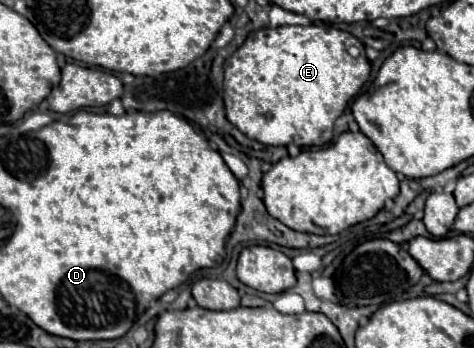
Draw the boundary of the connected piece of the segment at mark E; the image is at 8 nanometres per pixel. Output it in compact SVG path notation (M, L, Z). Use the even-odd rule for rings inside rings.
M309 24L309 26L279 26L279 28L261 28L255 30L247 36L247 40L243 42L243 46L225 62L225 82L223 82L223 101L226 110L226 117L233 126L237 126L245 136L249 136L251 140L257 140L261 144L267 146L287 146L287 144L297 144L297 146L313 147L323 146L327 142L331 142L333 138L333 124L335 120L343 114L345 106L349 104L349 100L359 94L359 90L363 88L363 84L369 80L371 74L371 64L365 56L365 46L349 32L343 32L339 28L333 26L317 26L317 24ZM349 46L355 46L359 50L359 56L353 58L349 54Z

